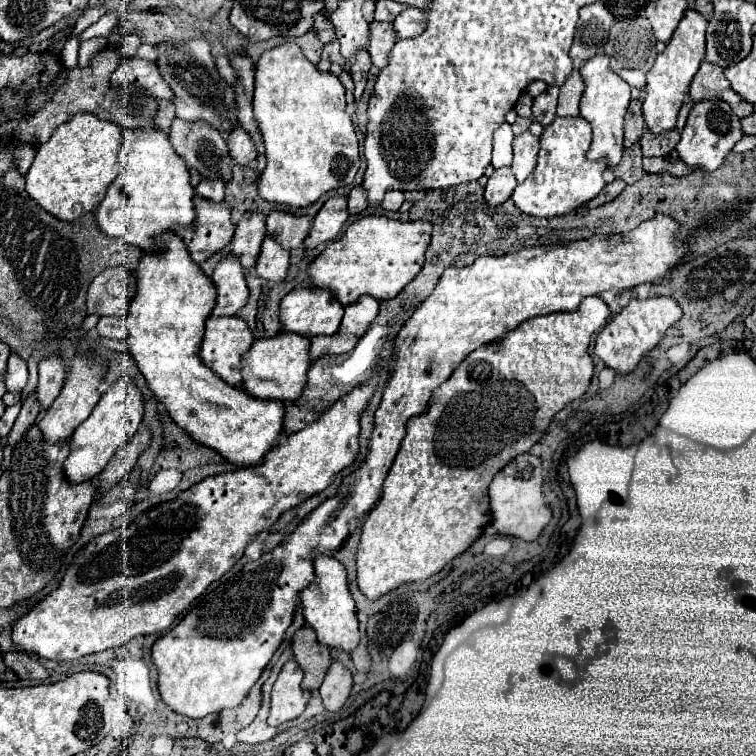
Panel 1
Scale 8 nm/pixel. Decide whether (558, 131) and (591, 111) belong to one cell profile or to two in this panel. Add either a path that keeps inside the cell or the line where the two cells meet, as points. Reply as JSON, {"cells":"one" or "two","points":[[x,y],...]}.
{"cells":"two","points":[[580,115],[585,120],[587,120],[587,122],[589,122],[592,128],[591,147],[589,148],[586,157],[590,161],[606,161],[608,167]]}

